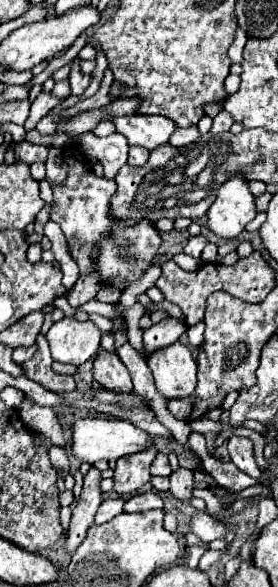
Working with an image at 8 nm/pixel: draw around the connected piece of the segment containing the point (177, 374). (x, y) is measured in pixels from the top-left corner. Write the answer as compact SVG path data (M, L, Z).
M173 343L159 349L147 359L155 377L155 387L165 399L189 397L197 385L197 363L191 349L183 343Z

